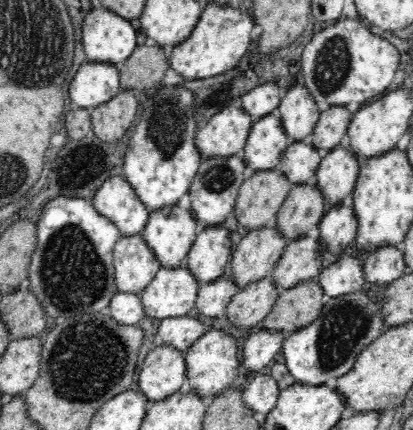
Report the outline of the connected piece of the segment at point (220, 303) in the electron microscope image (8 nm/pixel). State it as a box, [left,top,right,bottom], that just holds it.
[193,271,238,319]

